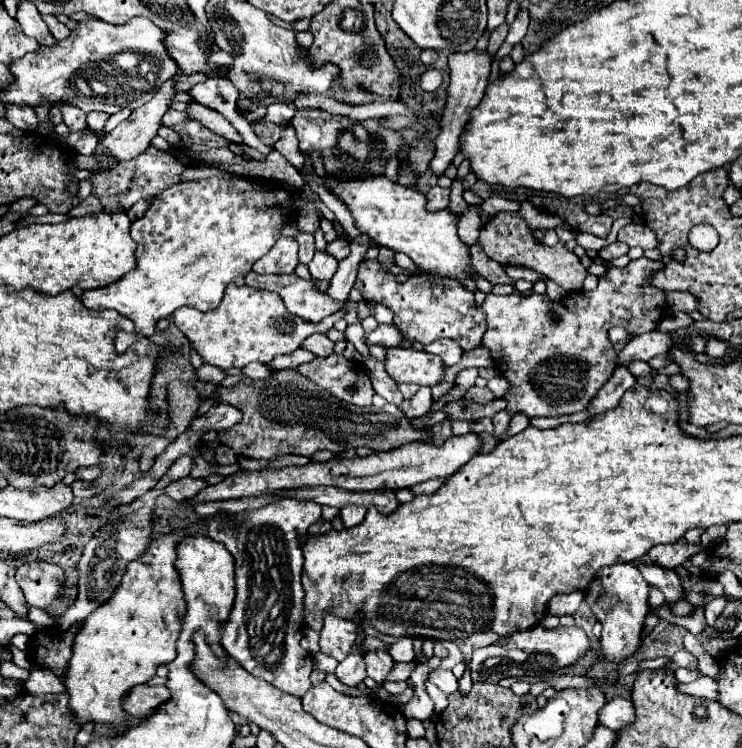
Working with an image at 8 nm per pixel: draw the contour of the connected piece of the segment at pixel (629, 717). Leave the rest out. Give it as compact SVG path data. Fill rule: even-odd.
M610 699L602 713L600 713L600 725L610 727L612 731L620 731L636 719L636 707L630 699Z

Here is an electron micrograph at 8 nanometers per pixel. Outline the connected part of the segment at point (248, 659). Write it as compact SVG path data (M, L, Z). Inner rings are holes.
M286 497L282 501L276 501L256 511L236 513L234 519L242 523L234 531L222 529L220 519L214 519L208 527L208 537L224 543L226 549L236 559L236 599L222 635L224 649L250 675L260 677L270 685L274 685L276 689L282 689L284 693L294 697L304 697L304 693L310 689L308 679L314 667L312 655L300 647L300 639L304 631L304 587L300 583L304 555L302 555L300 537L306 537L308 527L314 525L320 517L322 517L322 505L314 501L298 501L298 499Z

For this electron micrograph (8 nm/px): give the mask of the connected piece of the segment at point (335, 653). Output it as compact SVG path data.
M328 613L320 631L320 651L336 659L344 659L356 641L356 625L348 619Z

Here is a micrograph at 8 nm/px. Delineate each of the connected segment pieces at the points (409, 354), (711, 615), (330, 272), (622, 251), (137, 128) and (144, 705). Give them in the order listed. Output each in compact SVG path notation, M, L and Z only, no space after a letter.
M390 347L384 367L396 383L416 383L428 387L440 385L446 373L446 365L440 357L412 347Z
M718 597L718 599L712 599L706 607L704 607L704 613L706 613L706 621L708 625L714 627L715 621L718 615L722 613L722 609L726 607L726 599L724 597Z
M316 251L314 259L308 263L308 269L312 279L328 281L330 277L334 277L334 269L338 269L338 261L326 251Z
M614 241L614 243L610 243L606 249L600 249L598 255L600 255L604 261L612 261L612 259L616 259L616 257L620 257L620 255L626 255L628 249L630 249L630 247L622 245L620 241Z
M174 75L172 79L168 79L168 81L164 81L162 87L158 89L158 93L156 93L148 103L144 103L142 107L134 109L132 115L130 115L126 121L122 121L116 129L112 129L112 131L100 141L96 153L98 153L98 155L100 155L100 153L110 153L110 155L112 155L114 159L118 159L118 161L126 161L126 159L134 159L134 157L142 155L142 153L150 147L150 141L156 137L156 131L158 131L158 127L160 127L160 123L162 123L162 115L170 109L172 101L174 101L174 95L176 95L176 75Z
M136 685L132 687L124 699L122 699L122 707L126 713L130 713L132 717L146 717L148 713L152 713L158 705L162 705L166 699L170 697L168 689L164 685Z

